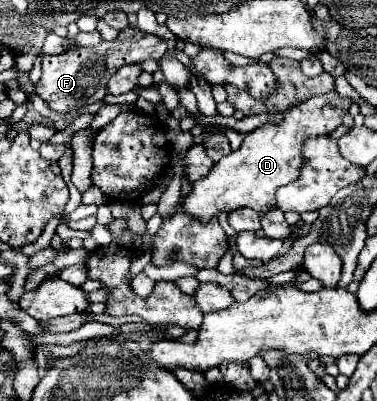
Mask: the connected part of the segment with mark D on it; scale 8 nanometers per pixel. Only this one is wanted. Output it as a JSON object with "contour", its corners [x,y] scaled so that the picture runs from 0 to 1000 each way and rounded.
{"contour":[[[854,234],[817,244],[817,254],[801,254],[775,274],[759,274],[748,309],[706,309],[658,329],[626,379],[578,399],[552,439],[504,454],[504,479],[477,504],[483,529],[531,554],[557,554],[589,529],[615,529],[631,519],[668,519],[690,539],[711,534],[721,519],[732,519],[732,474],[790,449],[796,439],[796,424],[806,414],[801,359],[817,344],[881,334],[907,309],[923,269],[928,254],[902,234]]]}

